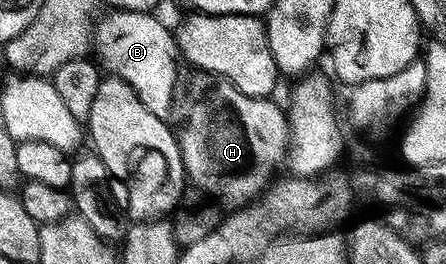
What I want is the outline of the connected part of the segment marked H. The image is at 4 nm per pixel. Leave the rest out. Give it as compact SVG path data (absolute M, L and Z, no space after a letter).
M216 79L215 85L200 100L191 104L183 129L177 132L177 141L186 179L195 188L200 188L204 197L227 210L246 208L253 200L267 191L267 185L276 179L287 155L289 129L284 109L266 96L241 94L228 80Z

